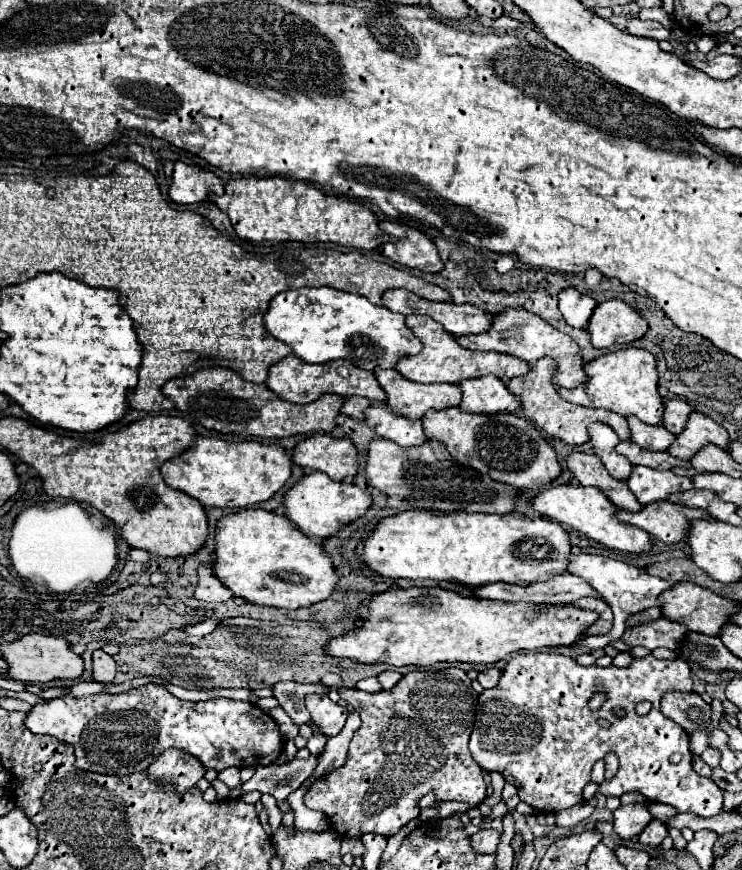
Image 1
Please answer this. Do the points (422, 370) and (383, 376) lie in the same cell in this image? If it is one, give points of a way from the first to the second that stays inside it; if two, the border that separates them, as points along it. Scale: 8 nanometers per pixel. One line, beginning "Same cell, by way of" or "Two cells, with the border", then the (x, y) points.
Two cells, with the border (397, 370), (404, 378), (412, 380), (412, 382), (460, 385)

